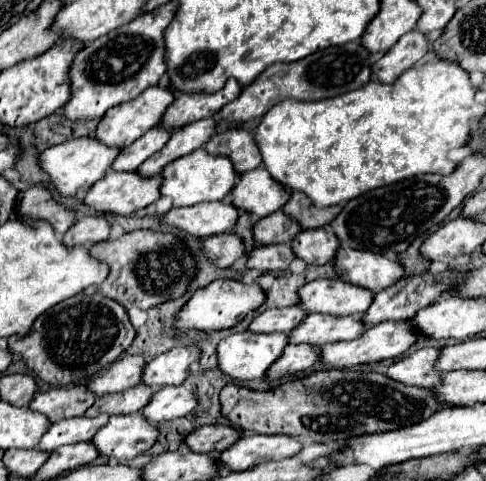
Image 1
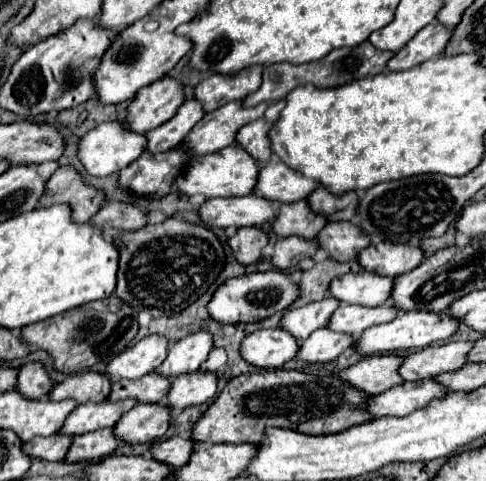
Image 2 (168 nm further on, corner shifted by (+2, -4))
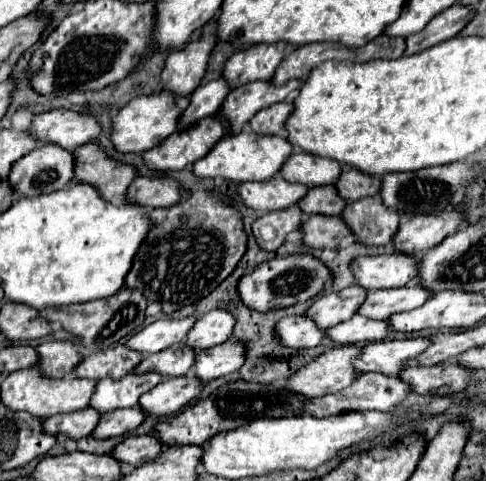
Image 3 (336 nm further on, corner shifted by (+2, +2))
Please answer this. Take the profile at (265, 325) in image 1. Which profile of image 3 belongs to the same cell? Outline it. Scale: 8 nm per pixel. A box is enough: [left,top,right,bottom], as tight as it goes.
[307,284,367,328]

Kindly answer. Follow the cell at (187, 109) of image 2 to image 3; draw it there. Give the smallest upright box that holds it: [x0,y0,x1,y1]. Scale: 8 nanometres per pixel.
[179,78,231,128]

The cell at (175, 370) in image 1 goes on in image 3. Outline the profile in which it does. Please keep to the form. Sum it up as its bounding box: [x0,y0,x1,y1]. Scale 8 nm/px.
[187,310,235,350]

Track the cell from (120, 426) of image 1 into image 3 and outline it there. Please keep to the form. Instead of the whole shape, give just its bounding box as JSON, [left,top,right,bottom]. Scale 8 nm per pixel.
[141,372,205,416]

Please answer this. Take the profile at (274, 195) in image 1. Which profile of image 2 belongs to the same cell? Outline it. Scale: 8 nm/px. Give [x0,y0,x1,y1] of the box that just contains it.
[255,162,317,204]

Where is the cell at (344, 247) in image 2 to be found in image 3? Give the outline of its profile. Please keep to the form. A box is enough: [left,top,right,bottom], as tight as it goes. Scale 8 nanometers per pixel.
[341,194,403,246]

